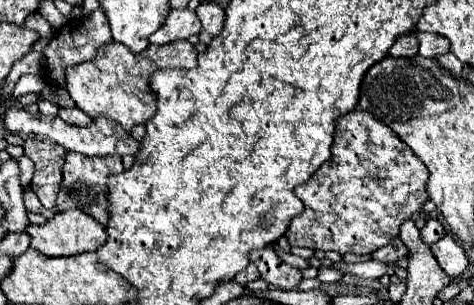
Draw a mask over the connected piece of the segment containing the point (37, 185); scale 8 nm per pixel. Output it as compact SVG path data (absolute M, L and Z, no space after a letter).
M26 139L24 155L34 161L34 177L30 189L38 195L46 209L56 207L56 195L62 181L62 159L66 149L50 139Z

